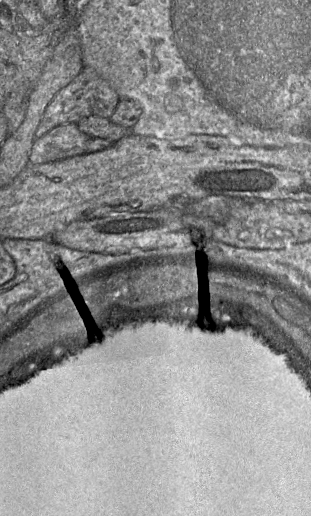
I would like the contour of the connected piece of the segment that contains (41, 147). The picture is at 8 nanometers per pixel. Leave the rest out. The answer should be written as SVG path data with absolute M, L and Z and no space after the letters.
M75 123L54 127L44 136L35 138L29 165L54 162L87 153L90 136L81 132Z

